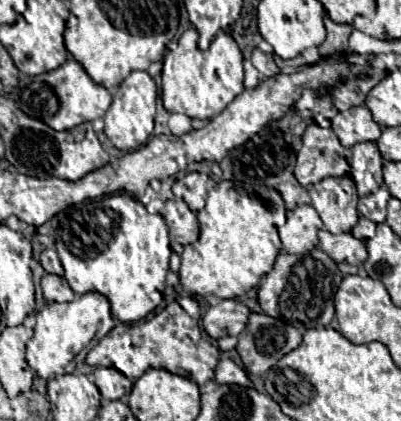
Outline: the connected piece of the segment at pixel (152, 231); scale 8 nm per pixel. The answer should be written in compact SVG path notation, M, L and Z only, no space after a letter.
M129 194L105 196L103 210L107 216L105 228L87 206L71 206L55 216L59 222L55 228L55 244L65 268L65 280L75 294L103 294L111 304L113 318L139 322L163 300L171 256L167 224L161 214L149 214L147 208Z

